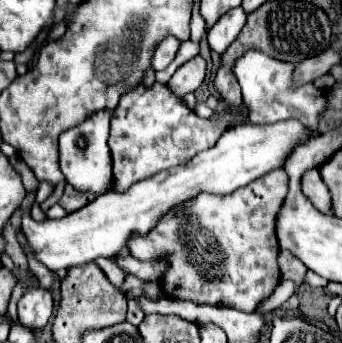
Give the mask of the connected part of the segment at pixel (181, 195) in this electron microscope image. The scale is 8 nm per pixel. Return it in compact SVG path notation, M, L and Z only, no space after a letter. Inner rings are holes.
M296 120L266 126L252 126L250 122L236 124L228 128L212 148L198 152L190 162L144 178L132 184L126 192L110 190L60 220L32 220L26 205L33 204L36 192L30 192L21 204L24 205L22 230L26 234L28 248L48 270L54 272L62 268L68 270L72 266L82 266L94 262L96 258L114 258L128 248L128 242L134 234L146 236L172 208L196 198L202 192L218 196L232 194L234 190L250 184L272 168L280 168L288 152L306 140L308 134L304 132L304 126Z

